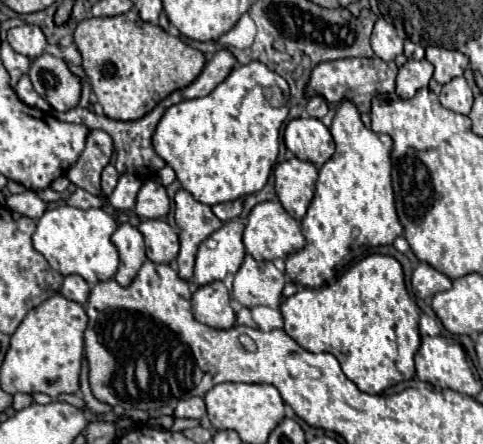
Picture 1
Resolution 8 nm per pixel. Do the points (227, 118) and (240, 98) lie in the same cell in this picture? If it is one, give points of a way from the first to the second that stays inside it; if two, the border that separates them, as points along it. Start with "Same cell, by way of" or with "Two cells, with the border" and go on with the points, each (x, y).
Same cell, by way of (222, 117)

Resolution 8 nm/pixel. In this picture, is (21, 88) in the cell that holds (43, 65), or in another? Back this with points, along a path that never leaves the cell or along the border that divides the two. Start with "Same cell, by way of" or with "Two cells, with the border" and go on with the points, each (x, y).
Two cells, with the border (27, 74), (32, 81), (33, 89), (48, 102), (52, 112)

